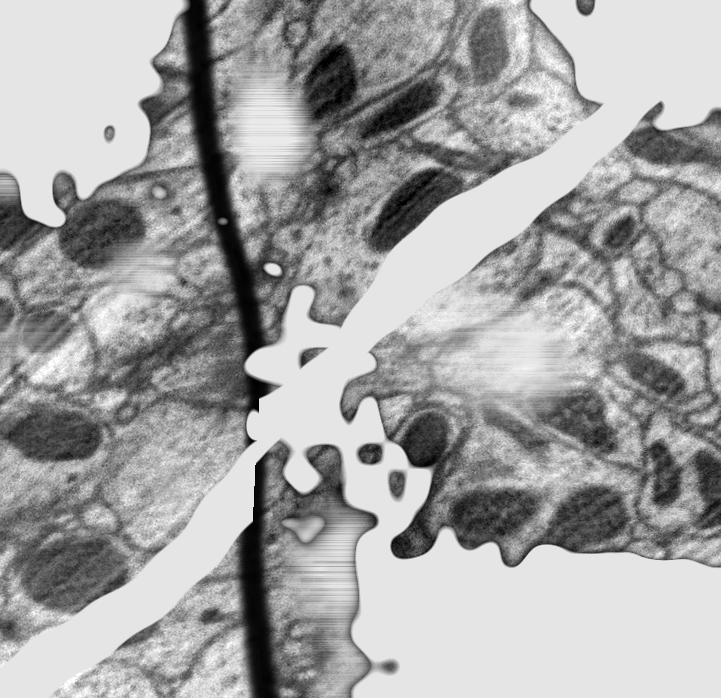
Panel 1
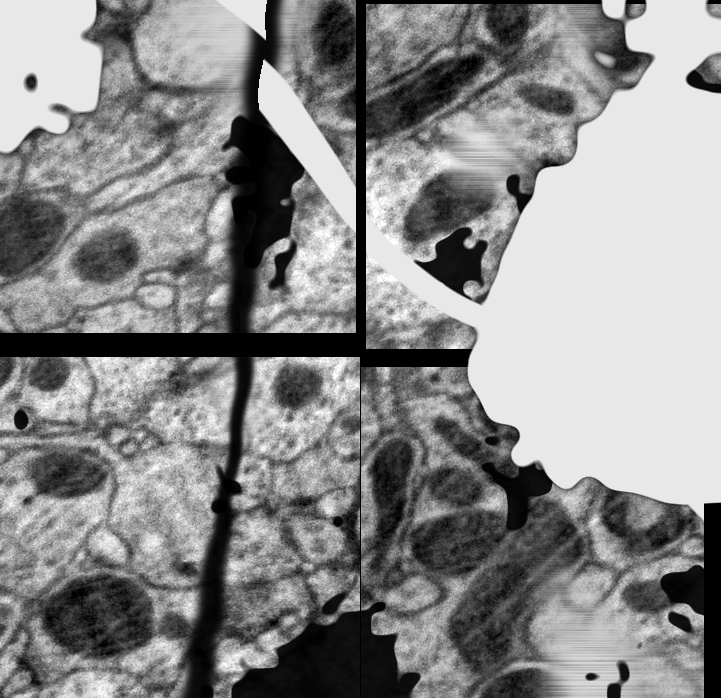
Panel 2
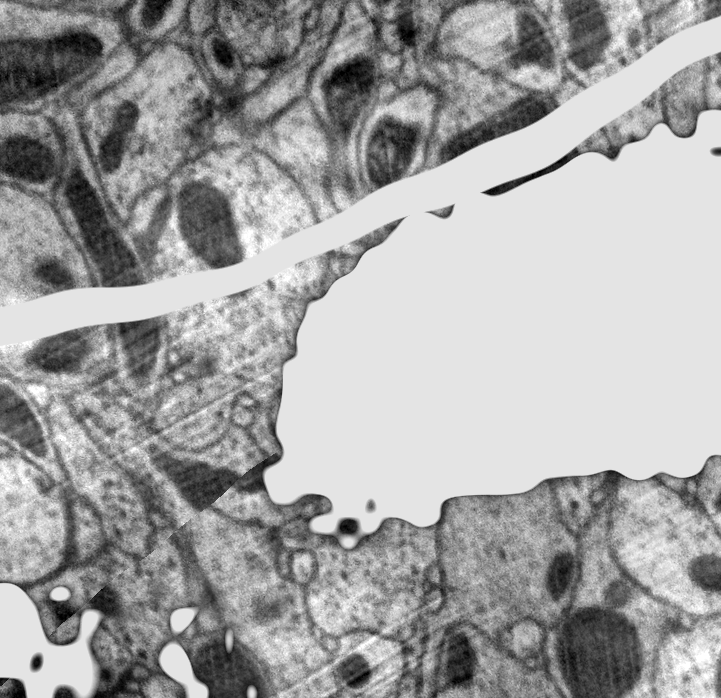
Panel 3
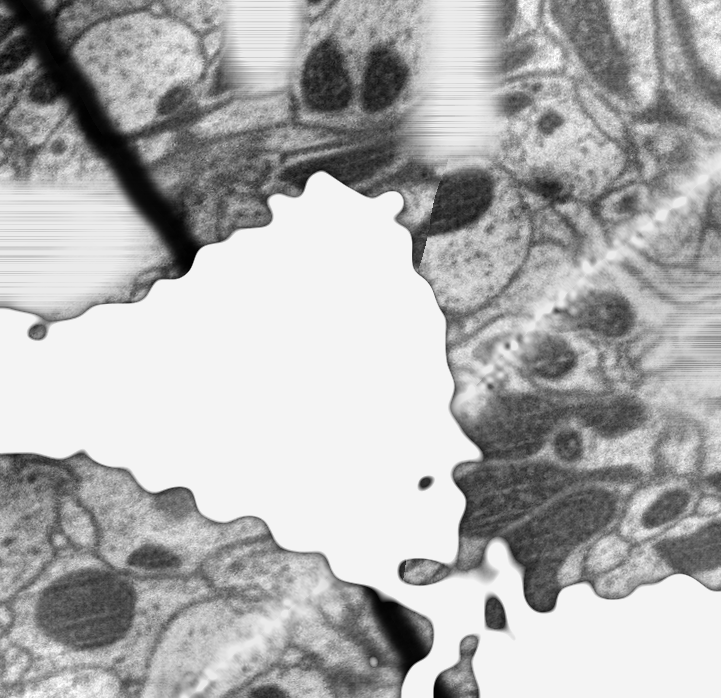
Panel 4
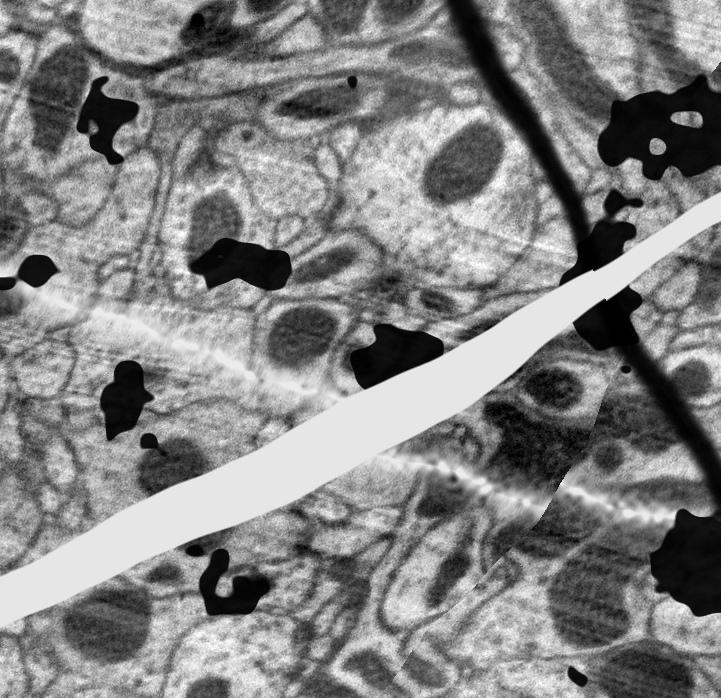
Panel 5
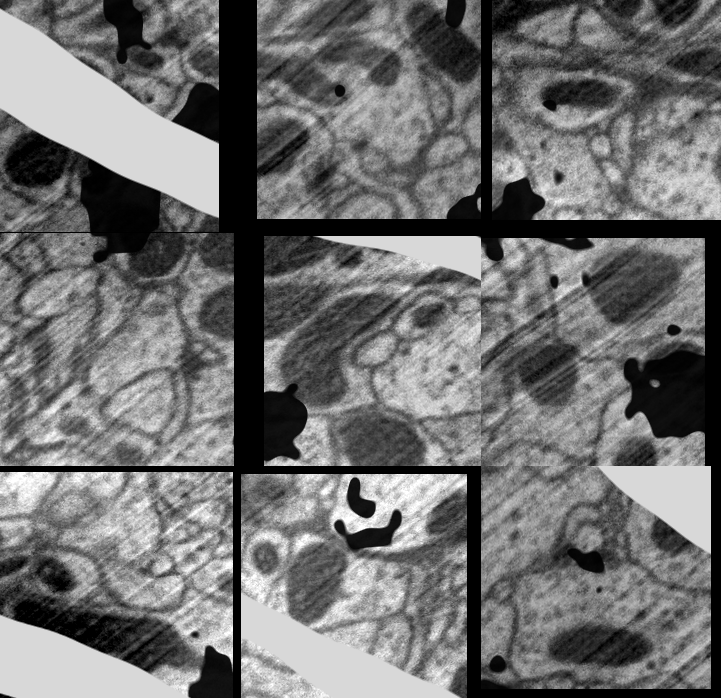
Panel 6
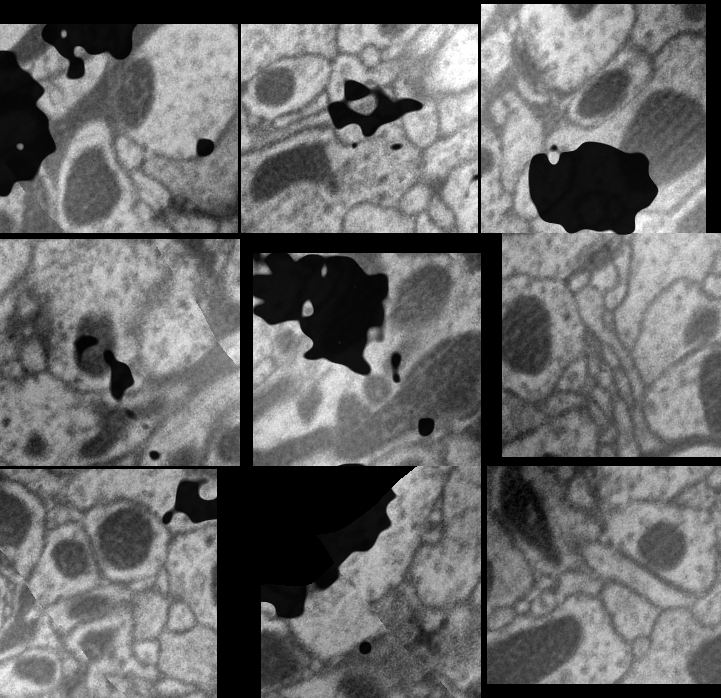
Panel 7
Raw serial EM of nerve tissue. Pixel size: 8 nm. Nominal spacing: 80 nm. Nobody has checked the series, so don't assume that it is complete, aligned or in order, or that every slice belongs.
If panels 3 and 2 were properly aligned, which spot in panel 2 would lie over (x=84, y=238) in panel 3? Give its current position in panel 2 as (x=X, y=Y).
(x=431, y=66)

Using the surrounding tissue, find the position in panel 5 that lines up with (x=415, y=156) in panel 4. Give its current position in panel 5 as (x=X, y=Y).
(x=428, y=77)

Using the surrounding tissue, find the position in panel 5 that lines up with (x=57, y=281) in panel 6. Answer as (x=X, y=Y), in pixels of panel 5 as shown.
(x=347, y=524)

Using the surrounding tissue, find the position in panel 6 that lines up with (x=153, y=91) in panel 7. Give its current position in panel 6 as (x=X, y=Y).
(x=430, y=507)

